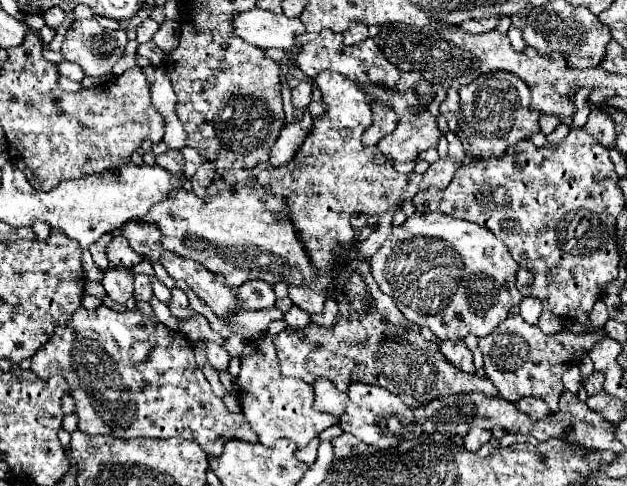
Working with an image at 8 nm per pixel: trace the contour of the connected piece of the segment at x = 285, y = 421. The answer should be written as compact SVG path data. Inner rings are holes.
M263 337L257 341L249 341L239 359L241 359L241 371L237 375L237 389L239 389L241 411L251 429L259 435L259 443L272 447L278 439L285 438L291 439L301 449L323 429L337 423L337 417L313 409L311 385L307 385L301 379L289 379L281 375L277 353L271 339Z

